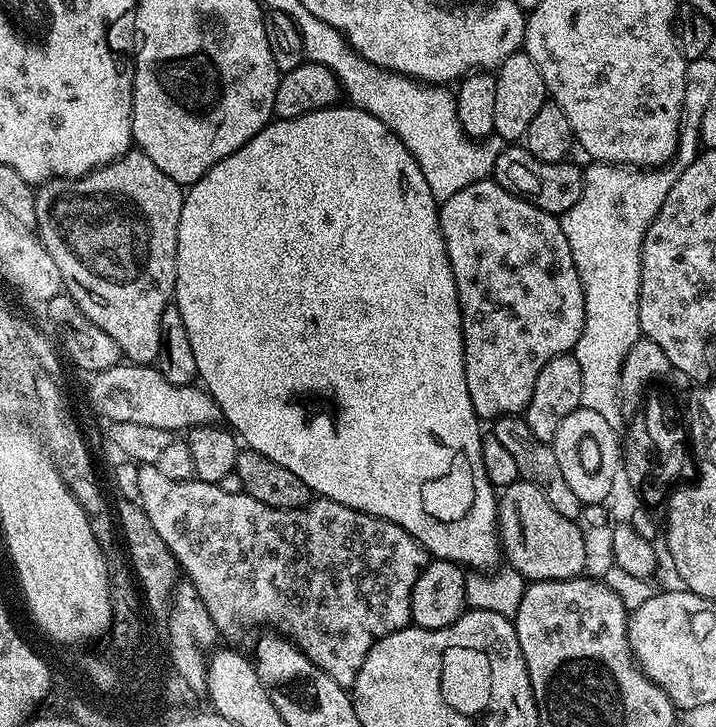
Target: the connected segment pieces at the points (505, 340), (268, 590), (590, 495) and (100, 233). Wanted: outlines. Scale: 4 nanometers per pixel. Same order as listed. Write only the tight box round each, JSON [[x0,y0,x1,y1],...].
[[439,179,584,422],[138,464,426,689],[550,406,622,505],[35,150,185,365]]

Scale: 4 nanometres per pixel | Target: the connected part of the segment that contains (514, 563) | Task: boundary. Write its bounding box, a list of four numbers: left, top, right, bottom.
[496,480,590,581]

